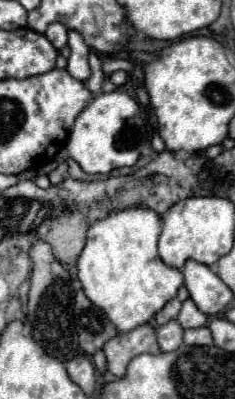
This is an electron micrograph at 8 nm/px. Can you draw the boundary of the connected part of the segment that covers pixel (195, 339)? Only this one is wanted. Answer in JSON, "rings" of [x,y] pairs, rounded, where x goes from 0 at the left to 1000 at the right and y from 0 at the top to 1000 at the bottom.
{"rings":[[[885,820],[791,825],[791,830],[783,830],[783,860],[791,860],[791,865],[902,865],[894,825],[885,825]]]}

